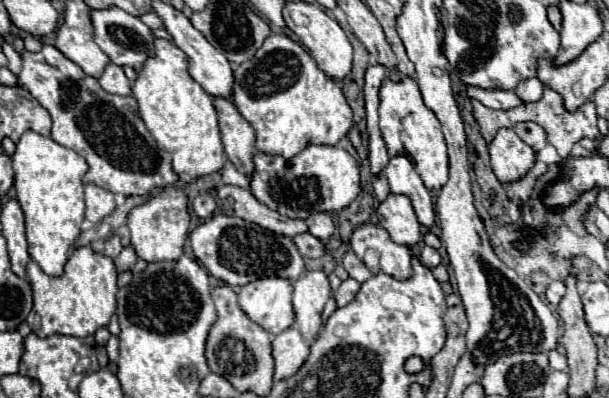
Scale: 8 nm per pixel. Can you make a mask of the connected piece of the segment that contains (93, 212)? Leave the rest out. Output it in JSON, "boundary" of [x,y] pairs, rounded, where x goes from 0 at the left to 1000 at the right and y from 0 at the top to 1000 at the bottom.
{"boundary":[[[141,462],[138,472],[138,497],[141,497],[141,548],[148,558],[164,558],[171,543],[177,543],[187,528],[187,487],[161,472],[154,462]]]}

